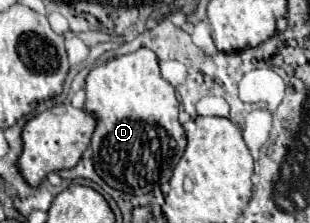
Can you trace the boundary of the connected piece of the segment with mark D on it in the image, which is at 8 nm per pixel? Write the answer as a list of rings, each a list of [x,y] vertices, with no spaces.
[[[139,48],[133,54],[125,54],[105,64],[99,64],[89,72],[85,92],[87,92],[85,110],[97,120],[97,128],[91,138],[93,166],[95,172],[105,180],[105,184],[127,194],[143,196],[153,192],[161,184],[169,182],[173,168],[177,166],[177,162],[185,152],[187,138],[177,118],[179,102],[175,98],[175,90],[167,80],[161,78],[157,56],[147,48]]]

